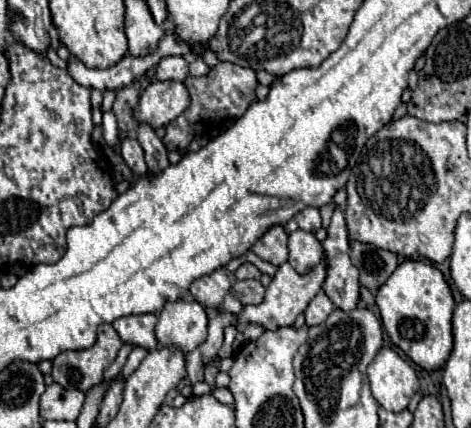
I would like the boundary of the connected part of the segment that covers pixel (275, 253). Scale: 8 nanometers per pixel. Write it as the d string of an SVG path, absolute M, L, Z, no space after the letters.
M272 225L250 249L260 259L280 267L284 261L288 261L288 233L282 225Z

